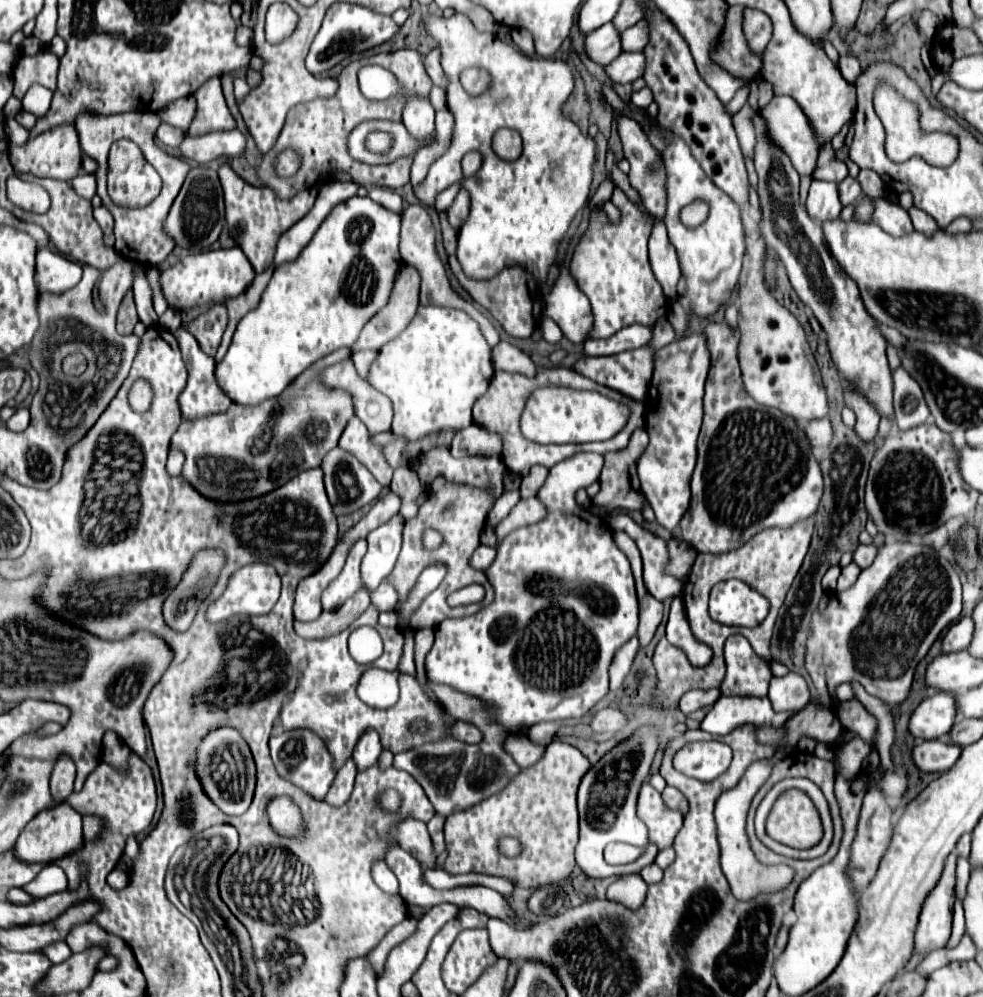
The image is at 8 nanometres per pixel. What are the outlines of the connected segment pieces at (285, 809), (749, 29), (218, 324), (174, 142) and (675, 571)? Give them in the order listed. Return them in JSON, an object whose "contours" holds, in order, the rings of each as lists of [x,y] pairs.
{"contours":[[[[288,797],[274,799],[268,807],[268,815],[270,815],[270,823],[278,835],[290,837],[290,835],[296,835],[302,831],[298,809]]],[[[746,9],[742,27],[750,45],[750,53],[762,53],[762,49],[768,45],[772,37],[770,17],[758,9]]],[[[214,305],[196,319],[182,323],[182,327],[198,339],[200,349],[210,357],[216,355],[226,325],[228,325],[228,311],[222,305]]],[[[162,123],[156,131],[156,137],[164,143],[164,145],[170,145],[170,147],[178,147],[178,143],[182,141],[182,129],[178,127],[172,127],[172,125],[166,125]]],[[[670,539],[668,551],[670,551],[668,573],[678,577],[678,579],[686,579],[690,569],[692,569],[692,563],[696,559],[696,551],[690,549],[682,539]]]]}

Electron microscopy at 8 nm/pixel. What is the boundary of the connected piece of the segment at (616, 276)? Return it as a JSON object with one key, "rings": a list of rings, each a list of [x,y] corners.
{"rings":[[[618,187],[614,189],[612,203],[620,209],[620,221],[612,223],[600,211],[590,213],[590,225],[574,249],[570,269],[578,289],[590,299],[594,313],[592,339],[610,337],[626,325],[654,325],[658,317],[668,313],[668,299],[648,263],[648,237],[652,219],[646,217]]]}

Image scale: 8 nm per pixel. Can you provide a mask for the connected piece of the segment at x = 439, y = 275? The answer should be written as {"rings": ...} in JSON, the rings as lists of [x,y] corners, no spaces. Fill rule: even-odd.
{"rings":[[[370,187],[368,189],[368,195],[372,201],[380,203],[386,209],[389,209],[396,213],[401,214],[401,232],[400,232],[400,243],[399,250],[401,257],[406,255],[408,257],[408,263],[414,265],[418,271],[422,271],[422,289],[420,289],[420,305],[442,305],[442,307],[454,307],[454,309],[462,309],[466,315],[470,315],[478,325],[480,325],[480,331],[484,335],[484,339],[488,341],[490,347],[494,347],[500,337],[496,333],[496,329],[492,327],[492,323],[468,301],[464,301],[452,287],[450,287],[450,281],[446,277],[446,269],[442,265],[442,261],[438,259],[436,255],[435,247],[435,236],[436,231],[429,216],[422,205],[402,205],[402,199],[396,195],[396,193],[390,193],[390,189],[382,189],[382,187]],[[388,191],[388,193],[384,193]],[[404,223],[407,224],[407,227],[404,227]]]}

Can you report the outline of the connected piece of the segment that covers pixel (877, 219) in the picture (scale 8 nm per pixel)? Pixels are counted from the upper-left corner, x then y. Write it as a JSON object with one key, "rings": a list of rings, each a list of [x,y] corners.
{"rings":[[[880,197],[880,199],[874,199],[874,207],[876,207],[874,209],[874,223],[880,225],[886,233],[900,237],[900,235],[914,231],[908,213],[900,205],[888,203],[886,199]]]}

